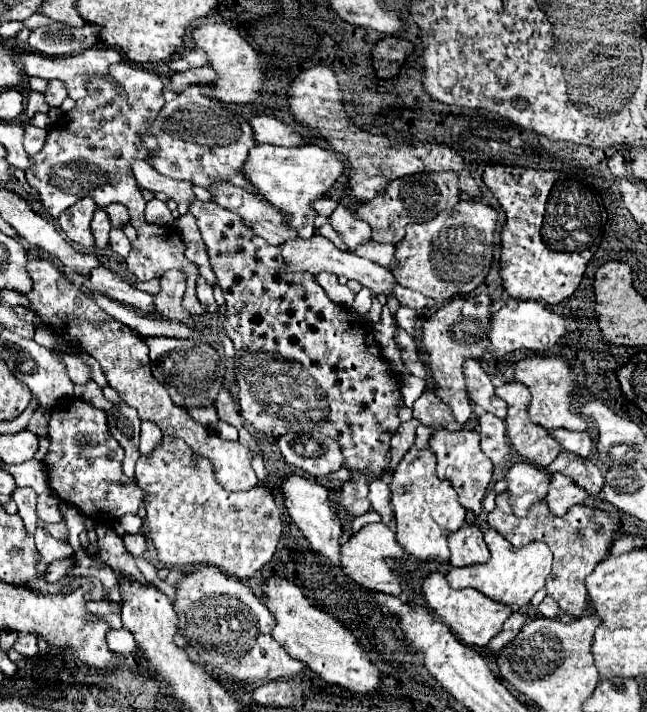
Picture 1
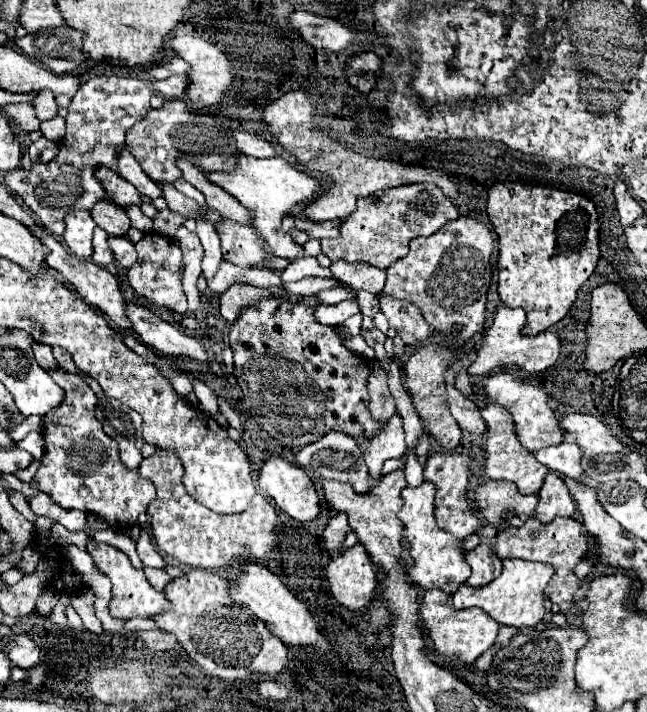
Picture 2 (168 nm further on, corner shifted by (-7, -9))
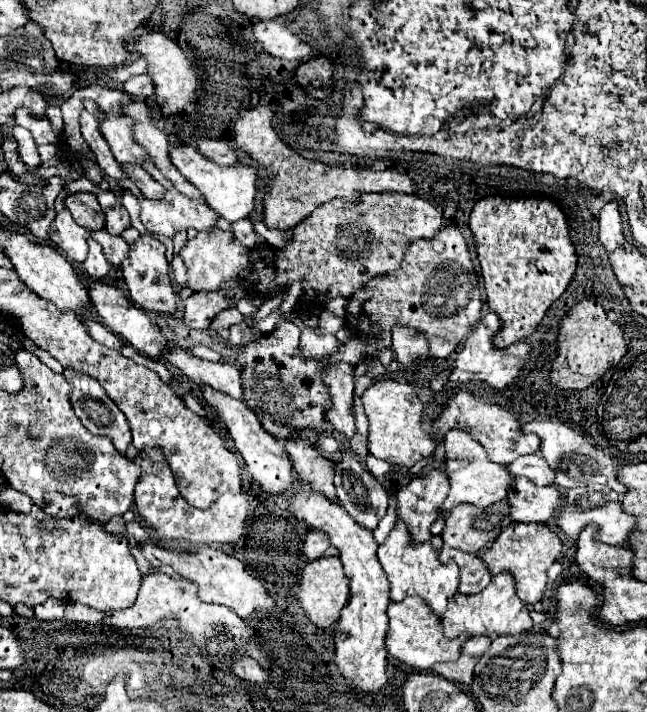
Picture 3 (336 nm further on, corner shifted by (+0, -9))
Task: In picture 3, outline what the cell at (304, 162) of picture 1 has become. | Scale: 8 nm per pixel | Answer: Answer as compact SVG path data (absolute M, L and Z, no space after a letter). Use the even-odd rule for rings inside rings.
M180 146L170 148L170 162L178 168L178 172L200 190L204 202L224 220L236 222L248 218L254 210L254 194L256 194L256 168L254 166L218 166L204 158L194 146Z

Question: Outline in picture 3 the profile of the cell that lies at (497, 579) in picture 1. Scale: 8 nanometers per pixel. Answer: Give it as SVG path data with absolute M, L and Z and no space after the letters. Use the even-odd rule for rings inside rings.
M508 572L492 576L492 582L478 594L464 596L464 594L454 594L454 598L448 604L446 614L442 616L442 626L446 638L458 638L458 636L500 636L500 634L522 634L532 628L532 618L528 616L528 610L524 602L516 596L514 588L514 578Z

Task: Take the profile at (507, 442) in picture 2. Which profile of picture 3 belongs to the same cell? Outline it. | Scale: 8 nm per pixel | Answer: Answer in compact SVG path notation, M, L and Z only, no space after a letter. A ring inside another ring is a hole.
M450 430L444 438L444 454L446 454L444 472L448 474L450 492L448 492L448 498L444 500L444 504L440 508L440 514L446 514L450 508L454 508L458 504L472 504L478 508L486 508L494 502L506 500L508 488L512 482L506 466L492 464L486 456L484 448L468 432Z

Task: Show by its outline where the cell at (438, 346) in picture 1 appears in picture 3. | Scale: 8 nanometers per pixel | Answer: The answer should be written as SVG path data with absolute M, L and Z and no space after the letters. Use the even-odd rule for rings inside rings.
M378 380L360 396L364 414L370 422L368 426L368 452L380 460L386 460L396 474L404 474L418 460L432 456L436 450L434 440L430 438L424 420L422 420L422 402L416 398L410 384L396 380Z

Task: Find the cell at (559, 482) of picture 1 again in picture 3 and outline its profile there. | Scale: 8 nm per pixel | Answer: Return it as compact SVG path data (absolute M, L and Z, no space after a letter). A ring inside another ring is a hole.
M514 478L508 494L510 518L522 524L542 524L556 516L562 494L556 486L536 486L526 478Z

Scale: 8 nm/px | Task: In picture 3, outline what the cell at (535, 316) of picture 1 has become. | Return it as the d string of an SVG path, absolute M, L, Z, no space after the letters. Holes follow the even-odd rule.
M488 312L478 326L474 328L474 332L470 332L470 336L464 340L462 348L456 354L456 362L454 362L454 370L450 374L450 382L458 382L458 384L466 384L466 382L482 382L488 388L496 388L502 390L504 386L508 386L522 370L522 366L528 362L530 358L530 346L526 342L516 342L508 348L494 348L492 346L492 336L494 332L500 330L500 318L494 312Z

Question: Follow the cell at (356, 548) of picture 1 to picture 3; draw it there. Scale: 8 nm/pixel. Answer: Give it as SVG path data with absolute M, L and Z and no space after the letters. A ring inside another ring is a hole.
M318 558L314 562L308 562L302 568L300 574L300 590L296 594L306 618L318 626L318 628L330 628L332 624L338 622L340 618L340 610L346 606L348 602L348 578L344 576L342 570L342 562L340 558Z

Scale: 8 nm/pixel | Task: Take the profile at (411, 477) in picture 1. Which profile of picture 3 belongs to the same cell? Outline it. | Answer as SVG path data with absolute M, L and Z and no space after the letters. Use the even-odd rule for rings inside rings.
M398 520L394 530L390 532L388 540L378 548L378 560L390 580L390 600L392 602L402 602L406 596L418 596L430 606L430 610L438 618L446 612L448 600L456 594L460 574L454 564L444 566L438 562L438 552L430 546L430 542L424 542L420 546L412 546L406 526Z

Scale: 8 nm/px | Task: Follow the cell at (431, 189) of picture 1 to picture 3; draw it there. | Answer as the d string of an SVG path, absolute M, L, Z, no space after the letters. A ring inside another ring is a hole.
M384 192L384 194L366 194L360 202L342 202L332 200L322 206L318 206L302 224L286 232L288 242L280 248L276 246L256 246L256 248L244 248L230 232L222 232L214 228L214 232L198 232L196 238L188 240L186 246L180 250L180 258L186 266L186 288L192 292L202 290L222 290L224 284L236 284L246 294L260 296L260 298L272 298L278 292L284 292L290 288L296 280L302 280L302 306L296 306L296 314L308 314L310 310L324 310L328 300L332 298L350 298L358 288L366 286L374 276L384 276L388 272L394 272L402 264L402 256L406 248L414 240L430 240L438 230L442 228L442 212L436 210L430 202L414 196L414 194L400 194L400 192Z

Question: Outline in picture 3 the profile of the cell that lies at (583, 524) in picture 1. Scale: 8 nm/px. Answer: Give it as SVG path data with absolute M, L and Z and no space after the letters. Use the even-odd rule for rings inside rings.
M510 524L494 540L494 544L484 550L482 560L486 562L490 574L510 572L516 580L518 598L522 598L524 602L536 604L538 600L542 600L544 588L548 584L546 570L552 566L552 562L556 560L560 550L562 550L562 542L548 526L544 526L544 524Z

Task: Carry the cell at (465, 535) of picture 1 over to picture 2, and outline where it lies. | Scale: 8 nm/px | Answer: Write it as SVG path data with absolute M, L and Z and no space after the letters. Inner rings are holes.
M479 544L475 550L469 550L465 558L467 564L471 566L471 576L467 580L467 586L475 588L485 586L501 574L501 560L487 544Z

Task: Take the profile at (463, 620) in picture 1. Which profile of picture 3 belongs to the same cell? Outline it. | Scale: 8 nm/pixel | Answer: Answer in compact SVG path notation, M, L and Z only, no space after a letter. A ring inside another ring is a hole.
M406 598L404 602L390 602L388 618L390 628L386 632L386 648L392 658L418 670L430 670L438 662L456 660L460 656L460 646L464 644L466 636L448 640L442 632L440 618L430 612L430 608L422 598Z

